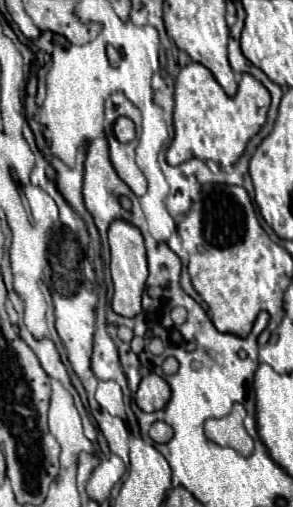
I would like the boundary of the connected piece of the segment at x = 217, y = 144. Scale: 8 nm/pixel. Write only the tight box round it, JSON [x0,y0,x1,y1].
[166,62,270,168]

